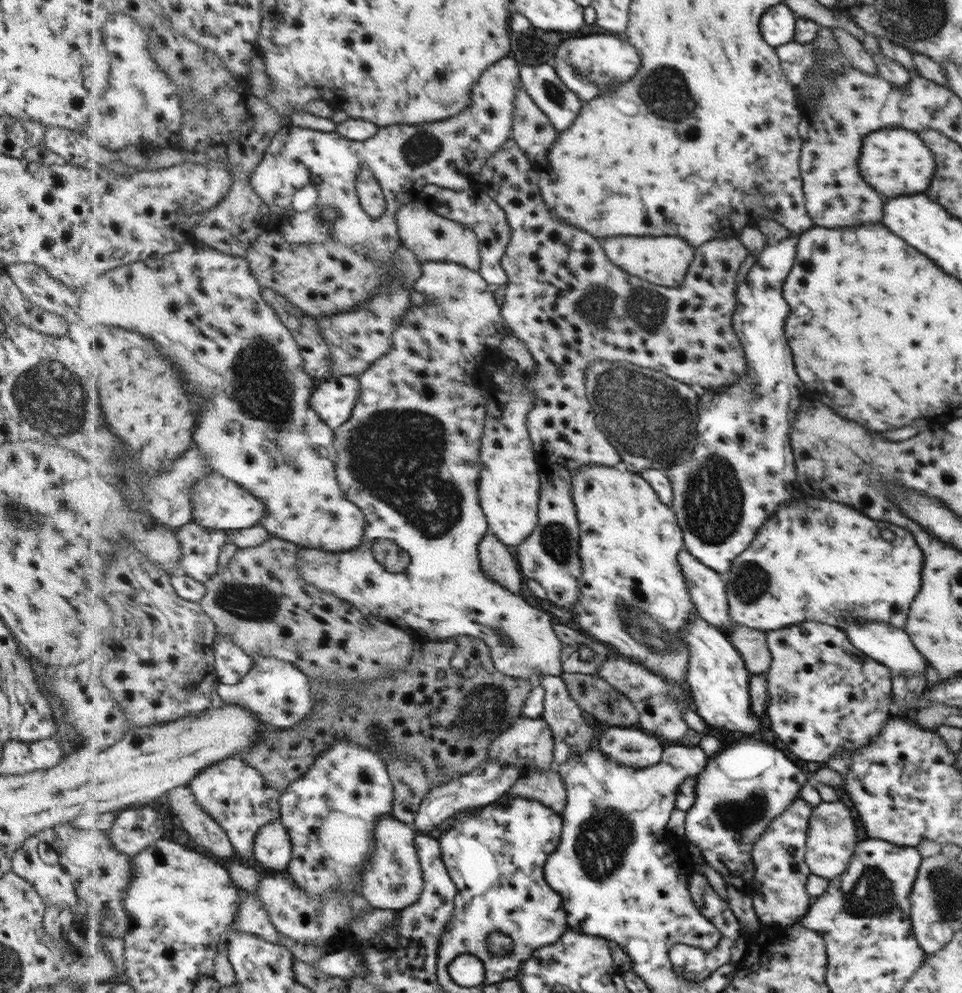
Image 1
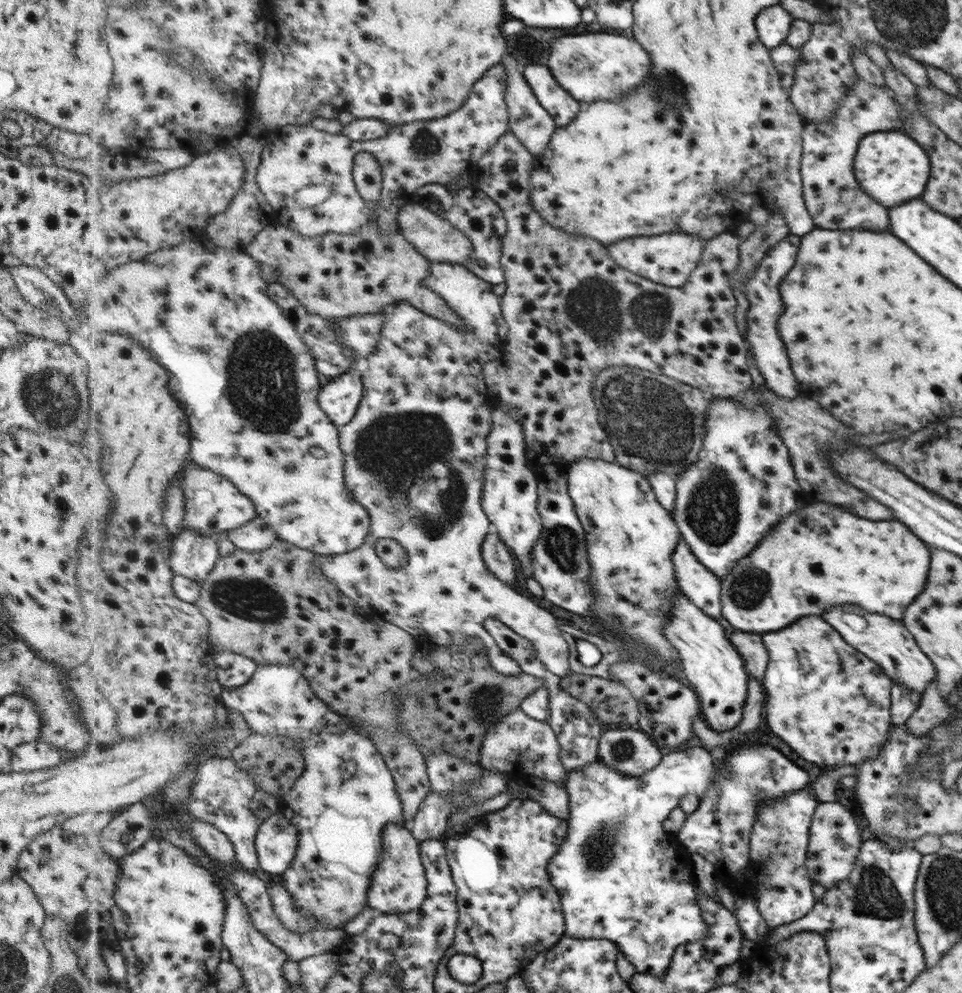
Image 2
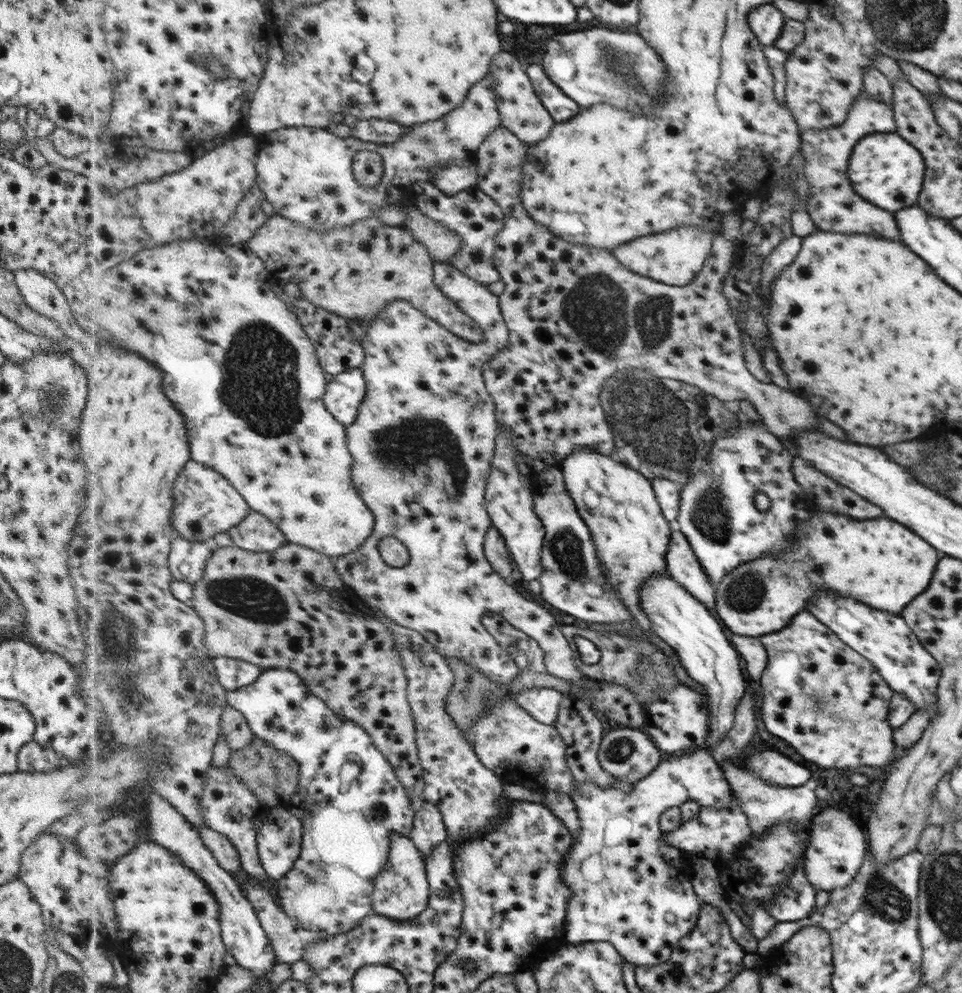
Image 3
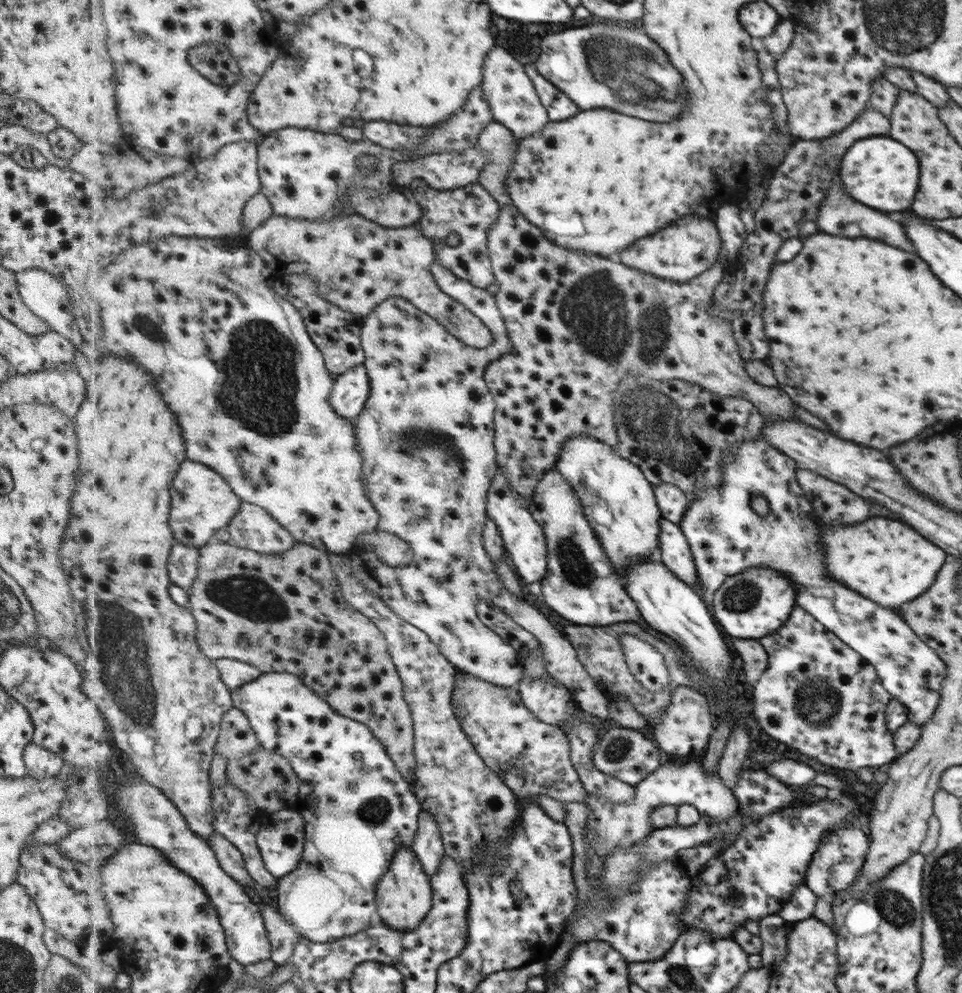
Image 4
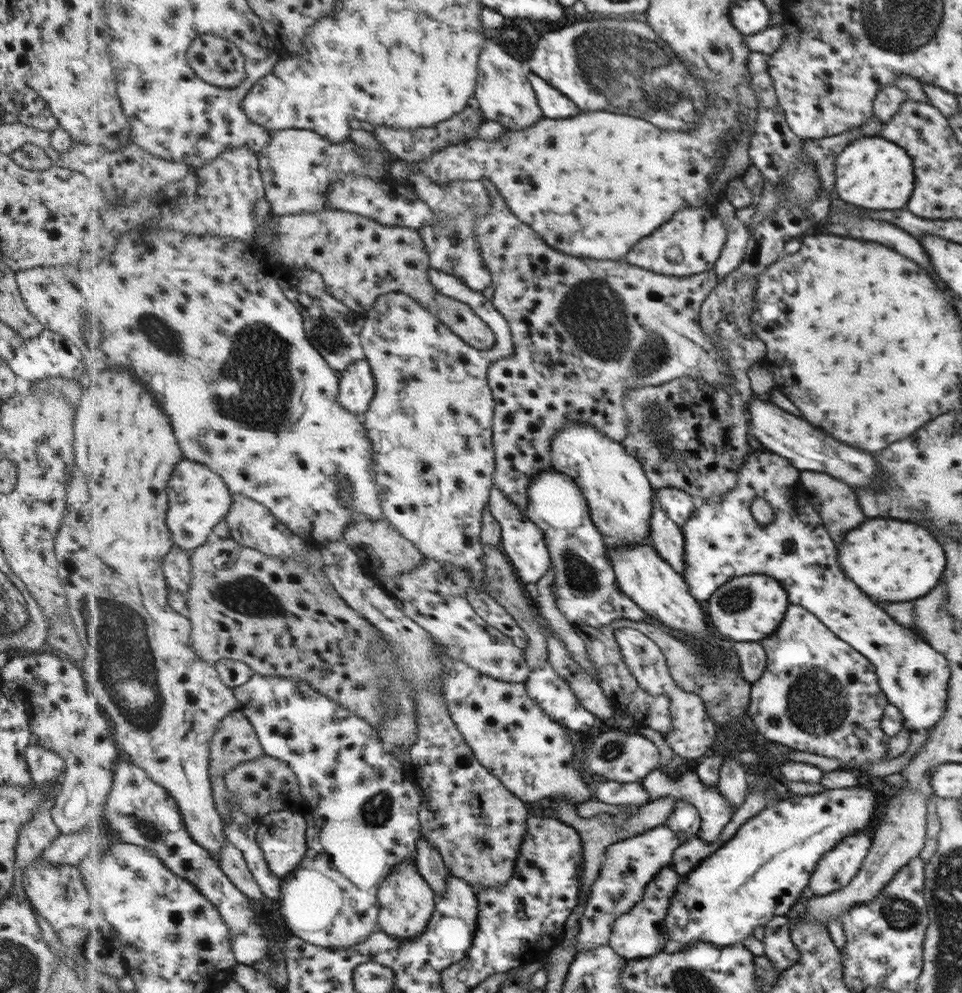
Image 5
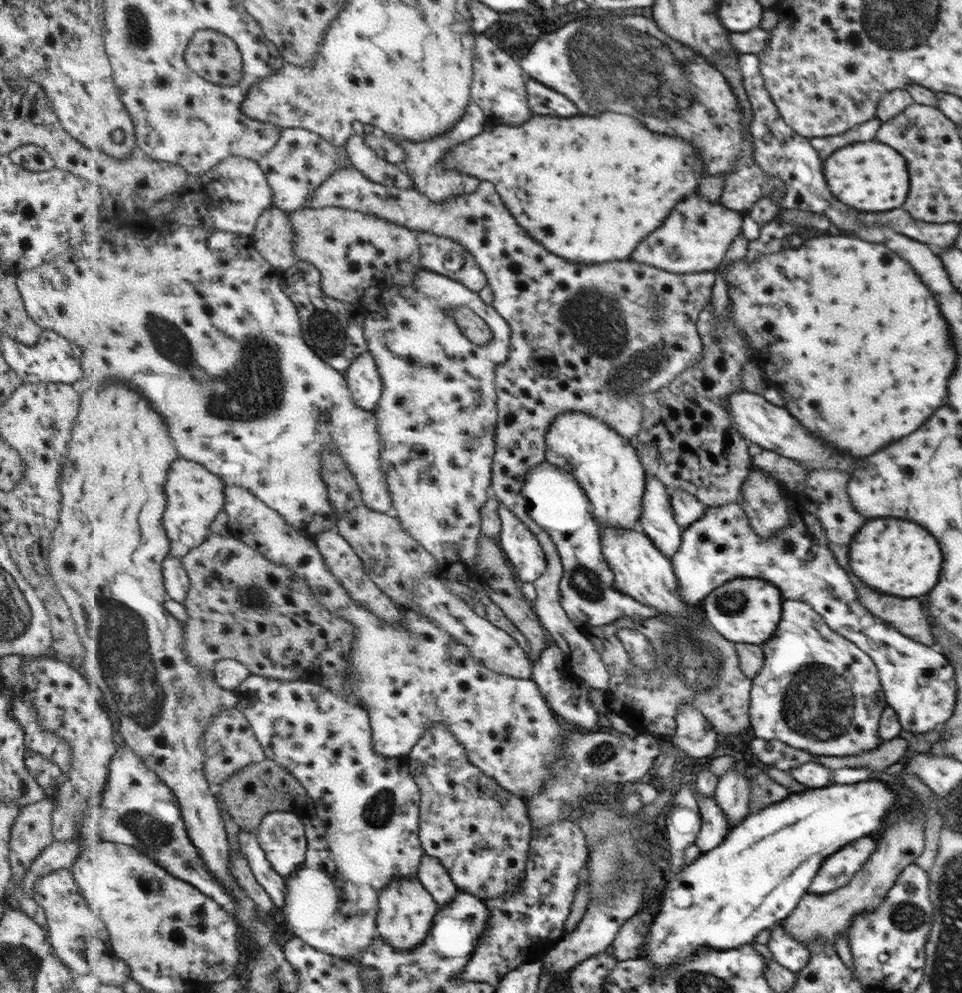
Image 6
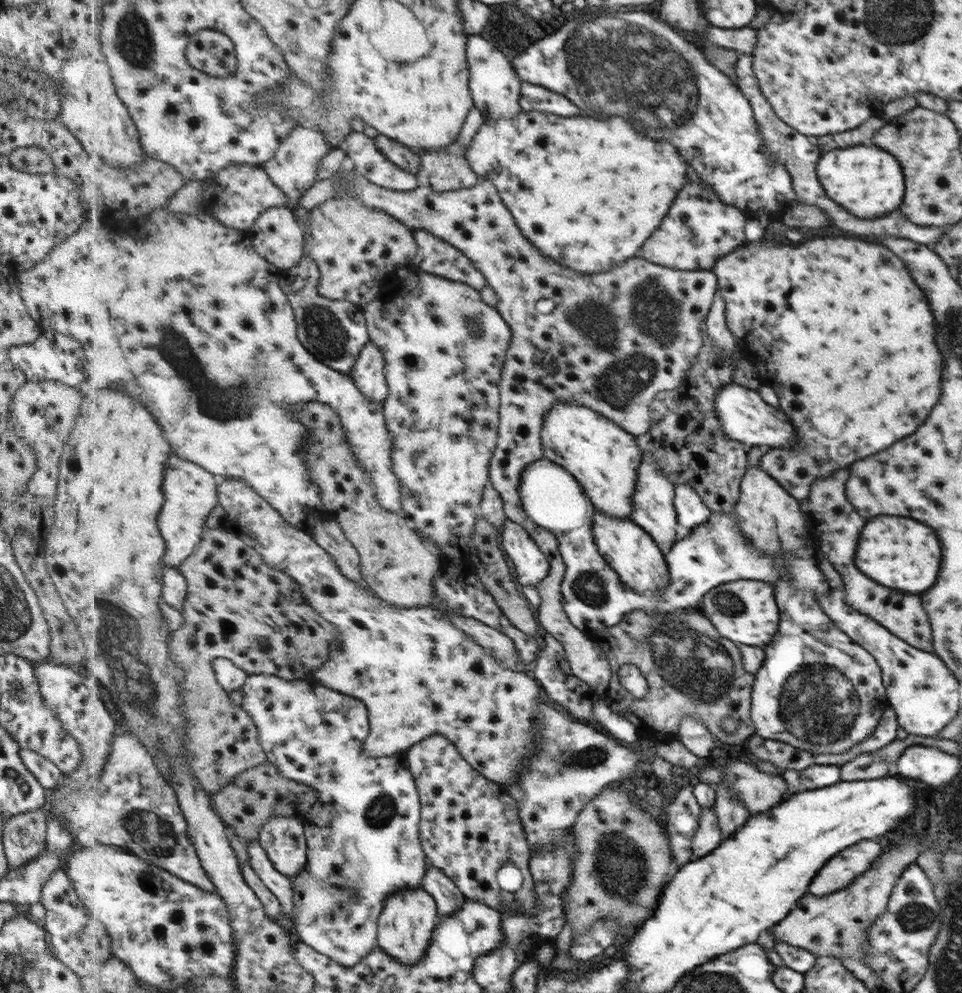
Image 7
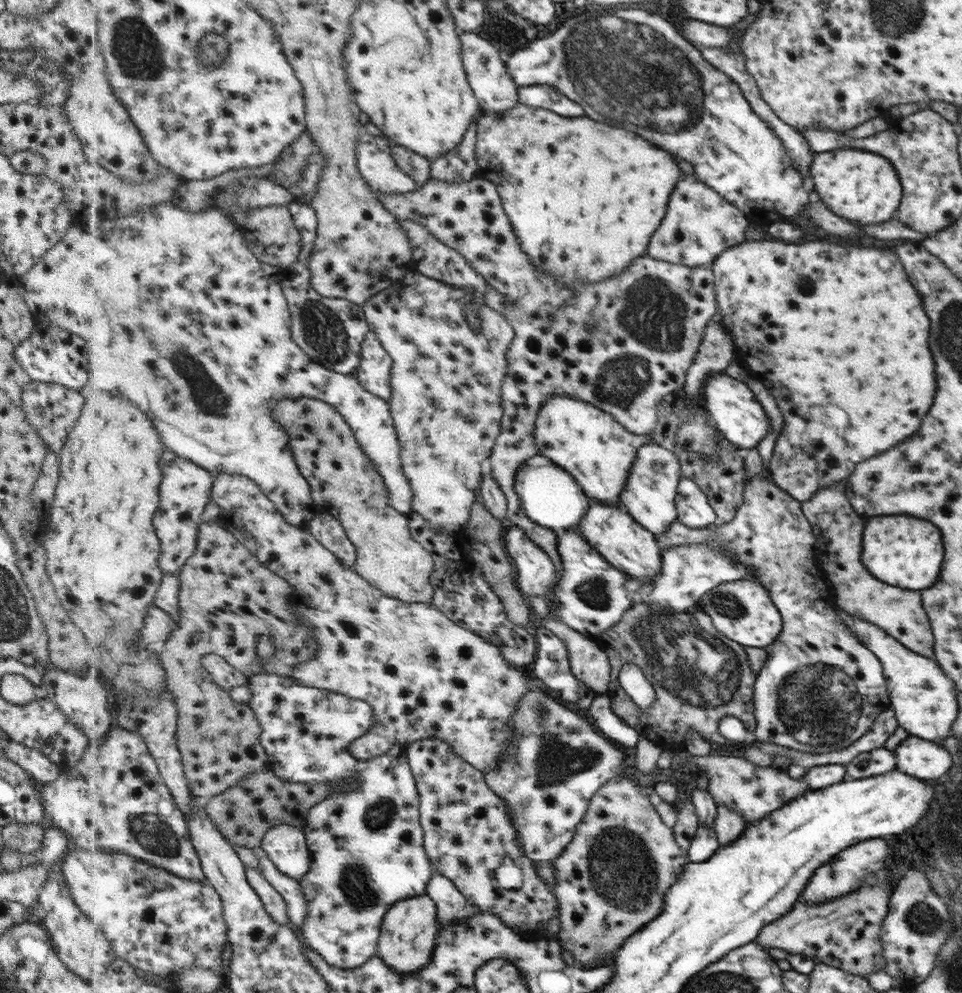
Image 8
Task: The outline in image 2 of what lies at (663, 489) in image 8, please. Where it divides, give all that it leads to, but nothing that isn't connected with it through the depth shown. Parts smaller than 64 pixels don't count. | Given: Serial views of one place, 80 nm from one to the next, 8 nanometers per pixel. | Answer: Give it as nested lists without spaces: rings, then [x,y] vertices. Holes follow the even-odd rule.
[[[683,538],[673,556],[673,564],[682,592],[715,620],[724,618],[723,580],[701,564]]]

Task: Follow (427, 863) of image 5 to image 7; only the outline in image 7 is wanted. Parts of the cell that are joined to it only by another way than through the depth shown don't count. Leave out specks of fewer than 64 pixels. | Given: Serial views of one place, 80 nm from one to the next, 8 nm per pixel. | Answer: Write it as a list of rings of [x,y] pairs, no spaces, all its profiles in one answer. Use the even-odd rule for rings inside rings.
[[[430,863],[422,888],[433,895],[440,917],[451,916],[467,904],[464,892],[461,892],[461,889],[443,872],[442,868]]]

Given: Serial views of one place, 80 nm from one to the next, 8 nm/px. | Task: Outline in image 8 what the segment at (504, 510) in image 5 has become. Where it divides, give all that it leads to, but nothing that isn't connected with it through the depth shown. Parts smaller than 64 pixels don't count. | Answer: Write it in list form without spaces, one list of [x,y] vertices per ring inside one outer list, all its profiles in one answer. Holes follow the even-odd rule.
[[[507,523],[505,536],[507,551],[518,570],[517,582],[528,598],[539,595],[547,598],[556,582],[557,566],[545,549],[541,548],[524,529]]]

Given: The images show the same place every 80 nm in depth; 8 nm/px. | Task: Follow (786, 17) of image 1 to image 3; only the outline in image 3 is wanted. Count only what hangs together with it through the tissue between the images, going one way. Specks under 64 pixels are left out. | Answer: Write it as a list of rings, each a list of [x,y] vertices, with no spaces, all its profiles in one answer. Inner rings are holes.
[[[761,4],[757,9],[753,9],[748,19],[761,46],[772,46],[781,35],[787,20],[771,4]]]

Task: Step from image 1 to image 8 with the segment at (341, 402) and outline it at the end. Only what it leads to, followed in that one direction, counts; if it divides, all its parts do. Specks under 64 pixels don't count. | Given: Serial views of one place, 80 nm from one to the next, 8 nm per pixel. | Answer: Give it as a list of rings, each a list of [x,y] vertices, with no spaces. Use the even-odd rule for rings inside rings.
[[[370,330],[362,347],[360,367],[356,370],[357,379],[369,392],[389,400],[392,398],[392,356],[381,344],[380,337]]]

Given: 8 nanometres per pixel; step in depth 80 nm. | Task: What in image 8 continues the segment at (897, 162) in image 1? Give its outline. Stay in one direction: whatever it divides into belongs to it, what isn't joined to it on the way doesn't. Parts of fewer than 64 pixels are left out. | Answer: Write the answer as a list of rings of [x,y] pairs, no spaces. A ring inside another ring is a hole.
[[[849,148],[814,153],[810,164],[810,175],[814,184],[813,192],[817,194],[813,198],[819,198],[822,203],[825,202],[833,214],[843,216],[857,224],[875,224],[875,222],[890,220],[893,218],[891,214],[895,214],[901,200],[902,186],[896,170],[885,157],[879,156],[877,153]]]

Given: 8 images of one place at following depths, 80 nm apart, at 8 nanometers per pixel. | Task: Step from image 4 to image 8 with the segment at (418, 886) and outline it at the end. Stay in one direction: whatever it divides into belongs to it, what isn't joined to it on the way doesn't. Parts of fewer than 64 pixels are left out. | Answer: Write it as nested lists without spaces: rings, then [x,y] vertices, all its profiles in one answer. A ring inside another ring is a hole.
[[[428,893],[414,896],[412,899],[402,900],[389,909],[381,930],[377,954],[383,957],[389,968],[393,968],[395,972],[415,976],[417,972],[424,971],[431,964],[432,956],[436,953],[439,934],[436,901]]]

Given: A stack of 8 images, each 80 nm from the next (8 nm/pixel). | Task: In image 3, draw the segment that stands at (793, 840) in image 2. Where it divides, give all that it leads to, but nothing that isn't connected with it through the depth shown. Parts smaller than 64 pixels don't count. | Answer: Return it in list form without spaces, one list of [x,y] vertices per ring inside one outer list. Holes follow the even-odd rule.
[[[723,761],[720,767],[723,769],[726,779],[730,782],[735,796],[741,801],[743,810],[748,814],[754,836],[760,836],[760,834],[768,832],[772,826],[777,826],[784,820],[806,822],[812,816],[812,810],[818,808],[822,801],[816,794],[816,789],[821,786],[817,779],[811,779],[808,785],[801,785],[790,791],[788,788],[771,786],[764,780],[753,776],[753,773],[748,770],[744,773],[743,769],[734,762]],[[804,856],[796,860],[796,865],[785,882],[765,901],[764,912],[777,923],[791,923],[810,916],[814,909],[814,888],[808,883],[804,873]]]

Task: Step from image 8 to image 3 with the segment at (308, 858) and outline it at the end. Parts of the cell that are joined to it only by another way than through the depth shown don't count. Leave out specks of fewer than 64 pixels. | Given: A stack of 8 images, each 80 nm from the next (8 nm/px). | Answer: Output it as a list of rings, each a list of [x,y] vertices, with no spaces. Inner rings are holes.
[[[277,806],[266,810],[258,832],[258,851],[262,865],[270,878],[281,880],[292,870],[302,851],[304,839],[304,821],[290,806]]]

